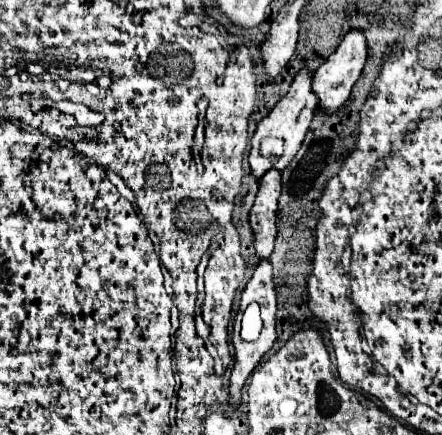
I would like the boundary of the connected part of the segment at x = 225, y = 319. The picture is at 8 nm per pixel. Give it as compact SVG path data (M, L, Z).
M225 237L223 243L219 243L219 251L221 253L213 251L213 253L207 255L207 267L205 267L205 273L203 273L205 299L201 303L201 315L203 315L203 321L207 323L207 327L211 329L209 341L213 345L221 345L221 343L227 341L227 329L229 329L229 319L231 319L231 305L233 305L233 299L235 299L237 291L245 285L247 265L241 259L239 249L241 249L239 237Z

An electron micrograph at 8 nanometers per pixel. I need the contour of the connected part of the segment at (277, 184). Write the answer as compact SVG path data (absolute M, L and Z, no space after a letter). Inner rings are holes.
M267 171L261 179L259 193L255 199L255 205L249 213L249 225L253 229L253 243L255 253L259 259L269 259L277 235L277 199L281 193L281 173L279 171Z

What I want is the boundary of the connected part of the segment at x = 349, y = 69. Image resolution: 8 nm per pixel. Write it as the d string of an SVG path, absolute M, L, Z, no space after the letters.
M349 31L343 37L343 41L339 43L339 47L335 49L335 53L313 75L313 93L319 99L319 105L317 105L319 113L333 115L339 111L339 107L345 105L345 101L349 99L351 87L355 85L355 81L361 75L365 59L367 59L367 45L365 45L363 31Z

